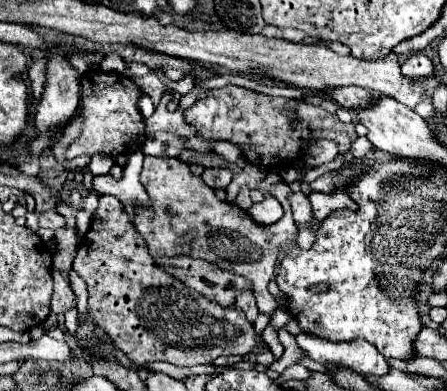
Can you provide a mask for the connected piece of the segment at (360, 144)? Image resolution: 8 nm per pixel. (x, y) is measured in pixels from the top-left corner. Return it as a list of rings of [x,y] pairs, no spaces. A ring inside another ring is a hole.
[[[361,136],[361,138],[357,138],[353,144],[351,144],[351,150],[349,150],[349,154],[353,156],[353,158],[365,158],[365,156],[369,156],[375,148],[373,146],[369,146],[367,144],[369,140],[365,138],[365,136]]]

